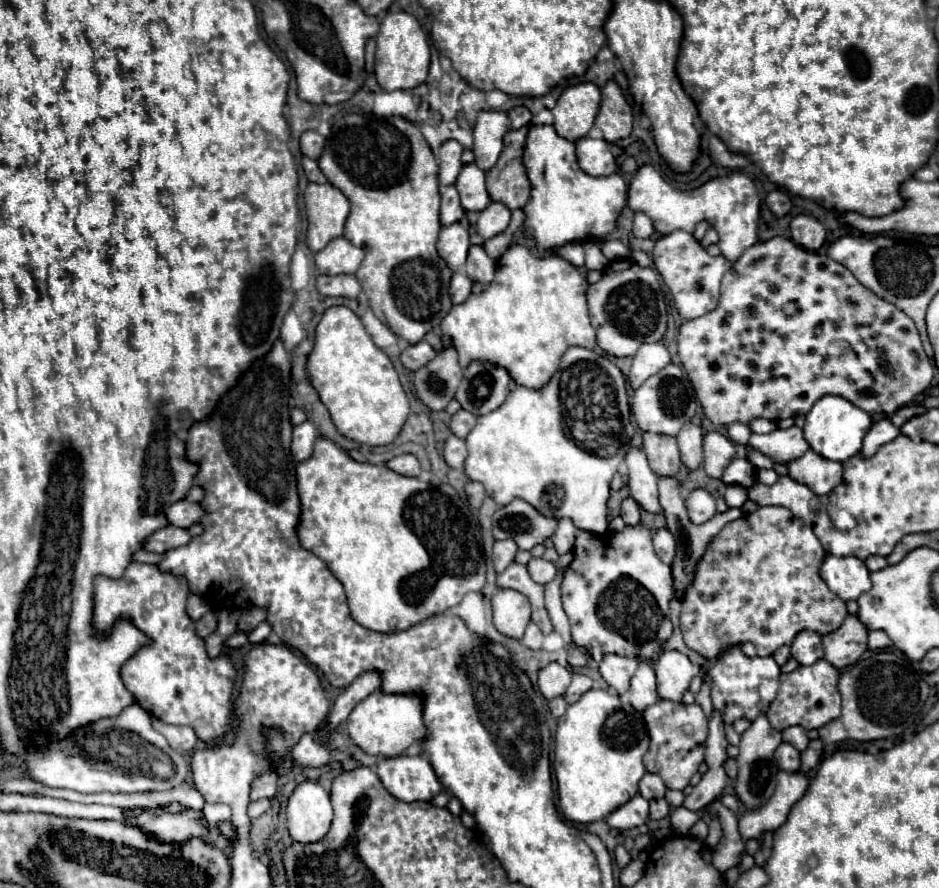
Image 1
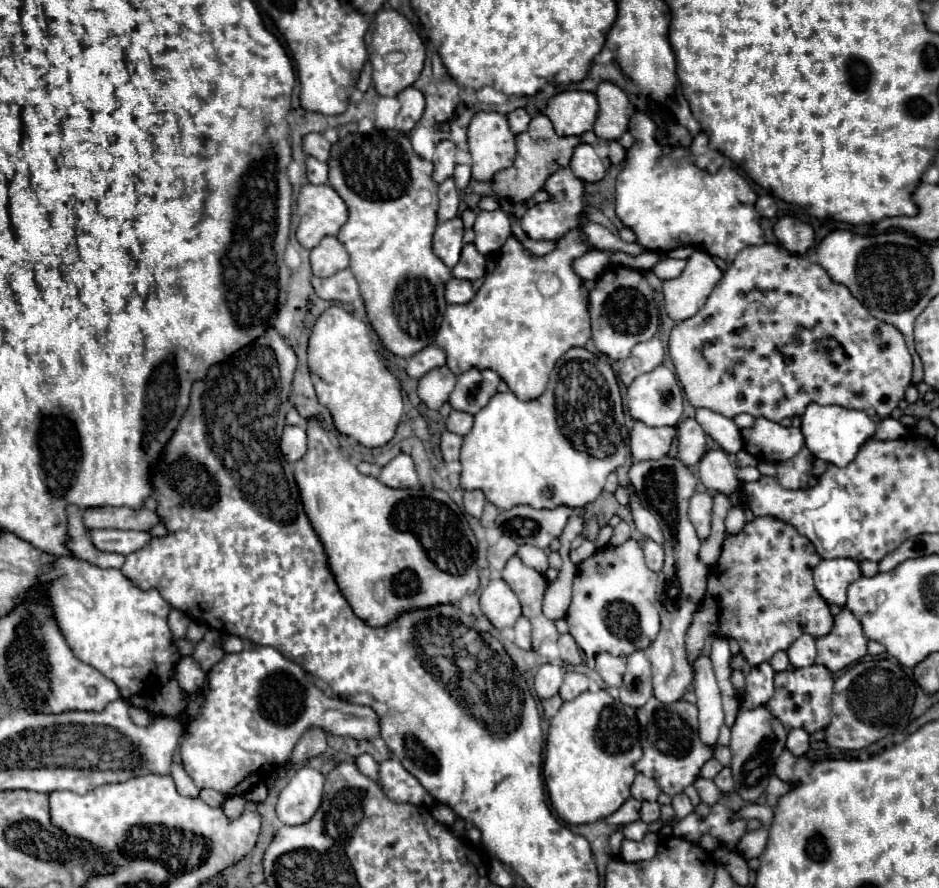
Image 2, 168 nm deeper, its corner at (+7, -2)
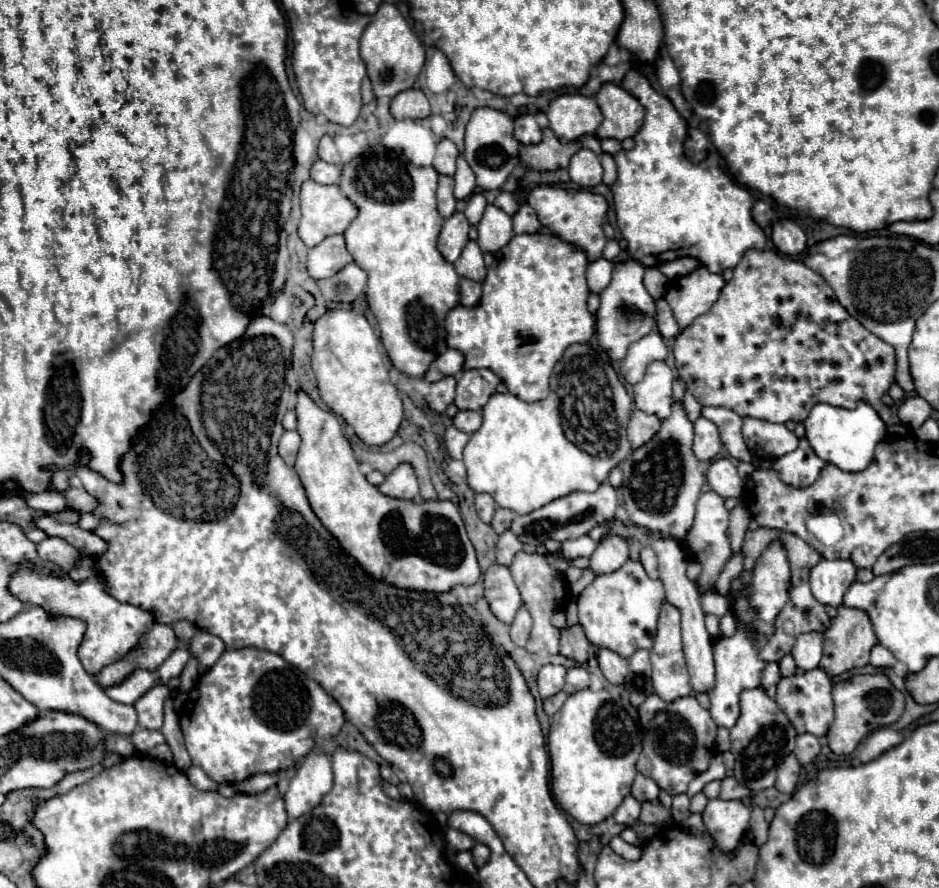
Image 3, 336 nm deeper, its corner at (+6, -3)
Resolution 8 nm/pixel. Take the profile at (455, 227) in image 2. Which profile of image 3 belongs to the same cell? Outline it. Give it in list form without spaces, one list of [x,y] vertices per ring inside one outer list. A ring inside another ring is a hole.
[[[453,213],[445,223],[443,223],[443,229],[441,229],[441,233],[439,233],[439,251],[441,251],[441,255],[449,261],[449,263],[453,263],[453,261],[457,261],[457,257],[461,255],[461,251],[463,251],[463,247],[467,245],[467,241],[469,241],[469,237],[467,237],[467,233],[469,233],[469,223],[467,223],[467,219],[465,219],[465,215],[463,213]]]

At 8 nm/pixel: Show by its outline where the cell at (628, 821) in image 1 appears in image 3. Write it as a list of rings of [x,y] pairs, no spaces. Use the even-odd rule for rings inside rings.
[[[629,795],[629,797],[625,797],[625,801],[623,801],[621,807],[615,811],[613,817],[615,817],[617,823],[631,827],[631,825],[637,823],[637,819],[639,819],[639,811],[641,811],[641,803],[639,803],[633,795]]]

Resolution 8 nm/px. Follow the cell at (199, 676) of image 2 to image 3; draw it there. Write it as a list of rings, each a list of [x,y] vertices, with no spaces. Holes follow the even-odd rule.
[[[159,685],[135,701],[133,707],[137,711],[139,727],[161,729],[161,725],[163,725],[163,703],[165,703],[167,695],[169,695],[169,689],[165,685]]]

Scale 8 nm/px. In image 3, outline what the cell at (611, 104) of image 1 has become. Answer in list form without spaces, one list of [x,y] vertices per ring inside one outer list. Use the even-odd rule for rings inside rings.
[[[605,83],[595,95],[595,99],[605,117],[599,129],[595,131],[599,139],[613,137],[617,141],[623,141],[627,137],[633,137],[641,129],[645,109],[623,87],[615,83]]]

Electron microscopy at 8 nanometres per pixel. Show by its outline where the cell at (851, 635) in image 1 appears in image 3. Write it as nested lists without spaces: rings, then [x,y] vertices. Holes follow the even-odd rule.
[[[845,605],[837,607],[837,617],[831,619],[831,627],[823,633],[823,639],[825,639],[825,647],[823,647],[823,657],[821,657],[819,669],[823,669],[829,677],[837,677],[853,667],[867,665],[869,653],[871,653],[873,645],[877,643],[869,615],[861,609],[851,609]]]

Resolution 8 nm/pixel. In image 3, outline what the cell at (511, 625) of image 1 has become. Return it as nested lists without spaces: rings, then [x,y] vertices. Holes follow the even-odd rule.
[[[493,563],[485,571],[485,597],[493,615],[507,625],[515,617],[515,611],[523,605],[519,589],[509,573],[509,567],[499,563]]]

